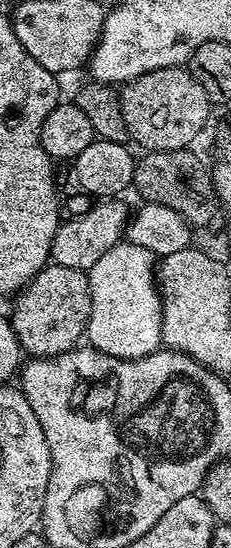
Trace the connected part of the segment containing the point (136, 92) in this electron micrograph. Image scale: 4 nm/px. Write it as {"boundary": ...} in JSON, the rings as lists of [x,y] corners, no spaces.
{"boundary":[[[185,66],[151,70],[120,85],[119,91],[123,122],[127,122],[129,139],[134,145],[142,144],[145,152],[170,152],[189,148],[209,120],[211,105],[207,90],[195,82]]]}

